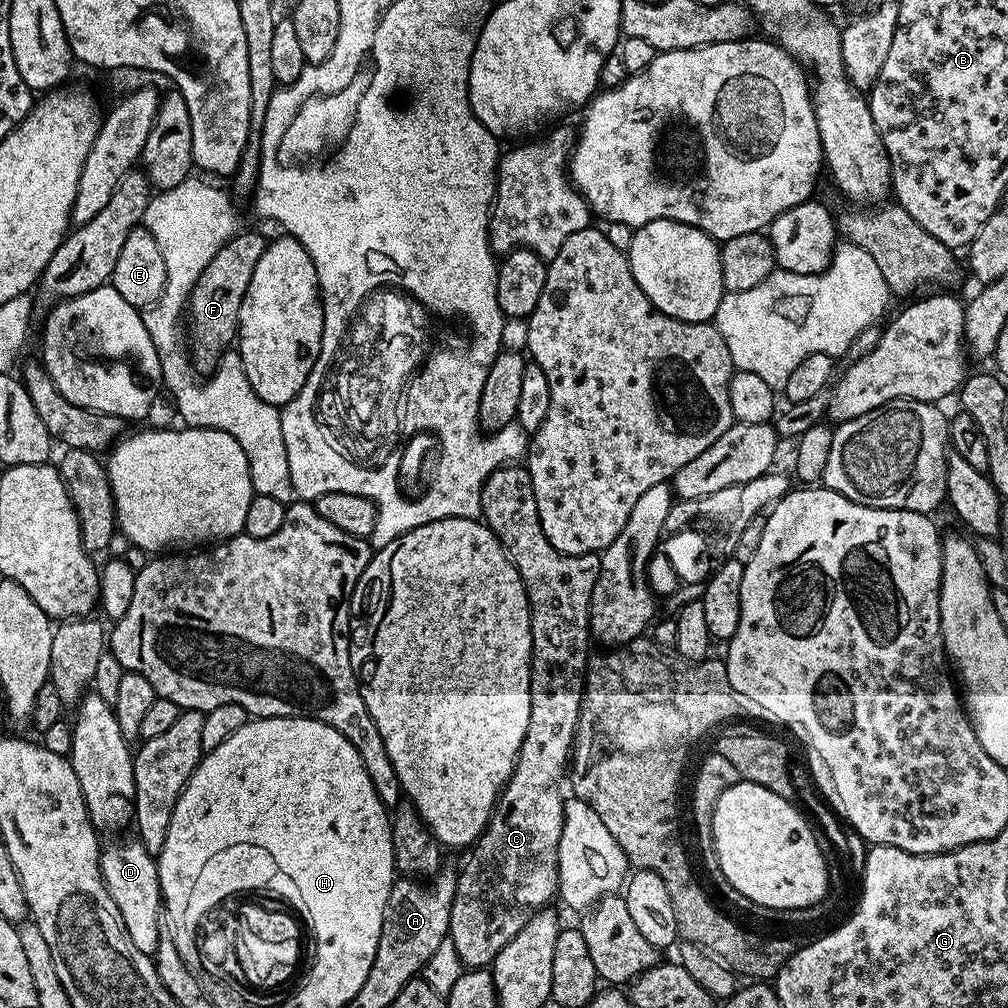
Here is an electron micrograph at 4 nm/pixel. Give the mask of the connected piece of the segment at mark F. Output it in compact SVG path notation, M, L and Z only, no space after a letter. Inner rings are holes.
M237 231L220 247L218 254L210 258L210 266L202 270L194 290L188 296L186 332L190 337L193 365L201 373L215 372L221 356L229 351L231 344L228 343L237 339L242 298L246 298L246 286L250 286L250 278L254 278L254 266L258 266L258 258L262 258L268 246L269 241L264 240L260 232Z

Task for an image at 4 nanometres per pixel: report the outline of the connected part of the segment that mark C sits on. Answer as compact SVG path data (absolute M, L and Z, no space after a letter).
M513 462L504 465L504 467L498 470L494 470L490 474L490 478L486 478L486 482L482 486L480 510L483 523L488 525L488 529L495 534L498 543L504 547L504 552L508 556L509 562L518 570L528 595L528 613L532 615L532 669L530 670L530 722L526 726L526 738L522 738L520 756L516 759L516 765L506 782L506 786L500 791L500 798L496 801L496 807L492 809L492 819L488 821L487 826L484 828L484 833L476 839L476 843L471 845L470 851L467 853L469 856L465 858L464 865L458 868L456 872L456 889L454 890L454 898L450 906L448 934L454 944L454 949L457 951L457 957L465 969L488 968L491 965L492 959L502 950L502 946L506 946L506 942L510 942L510 938L514 938L514 934L518 934L518 930L522 930L522 926L526 926L526 922L530 922L533 914L549 907L553 903L552 899L554 901L557 899L560 887L558 842L562 838L564 801L566 799L566 793L560 789L560 783L563 780L565 783L566 769L570 764L570 755L576 738L576 728L580 725L580 706L584 703L584 681L586 679L586 669L590 663L590 651L588 652L588 640L590 641L590 629L588 627L590 598L594 590L594 582L598 582L598 574L600 573L600 557L597 553L591 552L581 556L571 556L570 554L562 554L558 550L554 550L554 546L550 546L550 542L542 530L542 522L538 518L538 502L534 498L534 486L530 482L530 474L527 467Z

